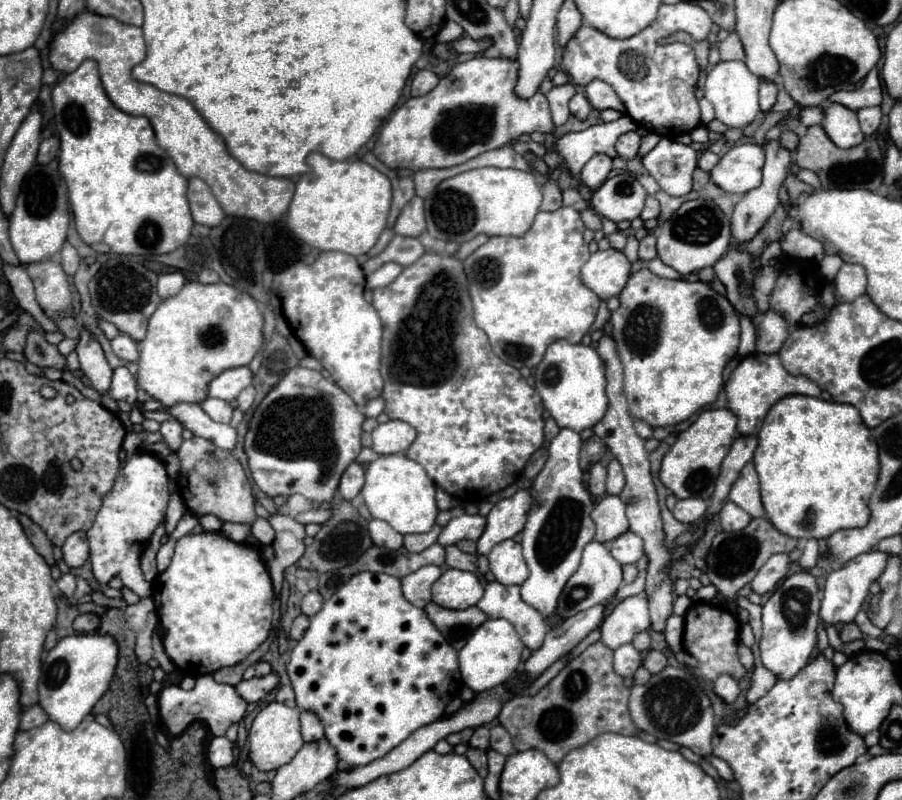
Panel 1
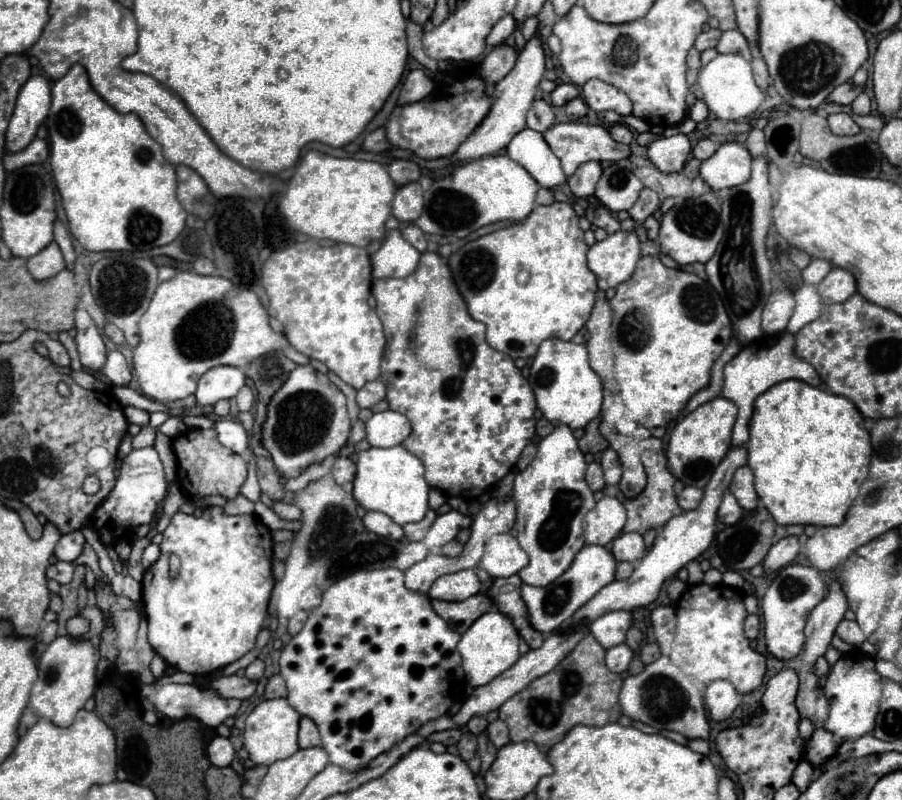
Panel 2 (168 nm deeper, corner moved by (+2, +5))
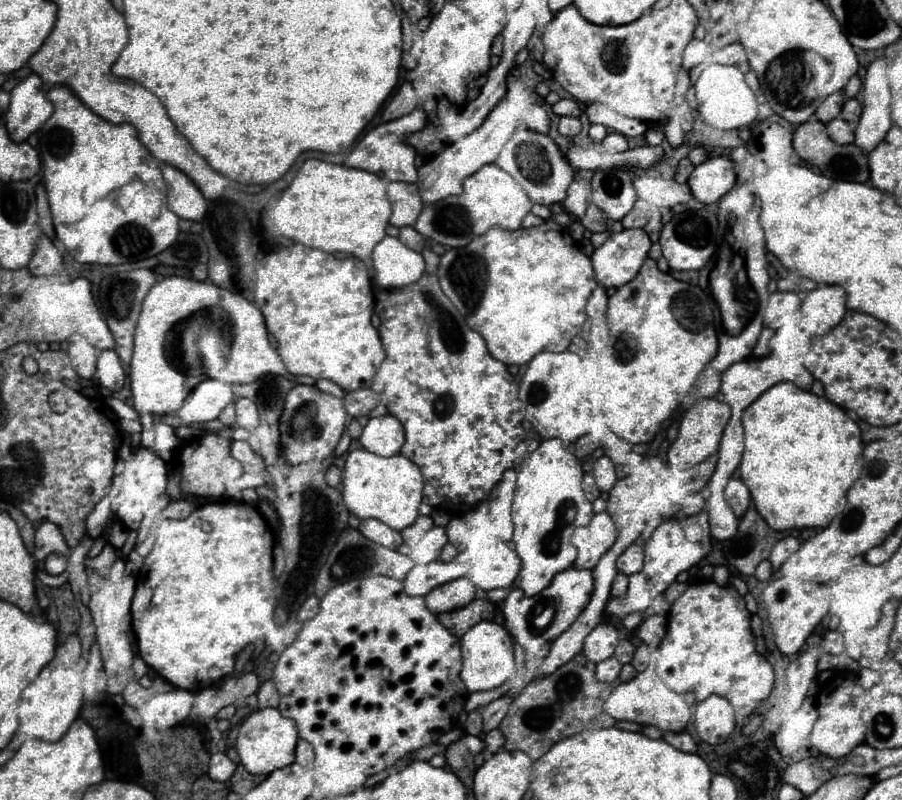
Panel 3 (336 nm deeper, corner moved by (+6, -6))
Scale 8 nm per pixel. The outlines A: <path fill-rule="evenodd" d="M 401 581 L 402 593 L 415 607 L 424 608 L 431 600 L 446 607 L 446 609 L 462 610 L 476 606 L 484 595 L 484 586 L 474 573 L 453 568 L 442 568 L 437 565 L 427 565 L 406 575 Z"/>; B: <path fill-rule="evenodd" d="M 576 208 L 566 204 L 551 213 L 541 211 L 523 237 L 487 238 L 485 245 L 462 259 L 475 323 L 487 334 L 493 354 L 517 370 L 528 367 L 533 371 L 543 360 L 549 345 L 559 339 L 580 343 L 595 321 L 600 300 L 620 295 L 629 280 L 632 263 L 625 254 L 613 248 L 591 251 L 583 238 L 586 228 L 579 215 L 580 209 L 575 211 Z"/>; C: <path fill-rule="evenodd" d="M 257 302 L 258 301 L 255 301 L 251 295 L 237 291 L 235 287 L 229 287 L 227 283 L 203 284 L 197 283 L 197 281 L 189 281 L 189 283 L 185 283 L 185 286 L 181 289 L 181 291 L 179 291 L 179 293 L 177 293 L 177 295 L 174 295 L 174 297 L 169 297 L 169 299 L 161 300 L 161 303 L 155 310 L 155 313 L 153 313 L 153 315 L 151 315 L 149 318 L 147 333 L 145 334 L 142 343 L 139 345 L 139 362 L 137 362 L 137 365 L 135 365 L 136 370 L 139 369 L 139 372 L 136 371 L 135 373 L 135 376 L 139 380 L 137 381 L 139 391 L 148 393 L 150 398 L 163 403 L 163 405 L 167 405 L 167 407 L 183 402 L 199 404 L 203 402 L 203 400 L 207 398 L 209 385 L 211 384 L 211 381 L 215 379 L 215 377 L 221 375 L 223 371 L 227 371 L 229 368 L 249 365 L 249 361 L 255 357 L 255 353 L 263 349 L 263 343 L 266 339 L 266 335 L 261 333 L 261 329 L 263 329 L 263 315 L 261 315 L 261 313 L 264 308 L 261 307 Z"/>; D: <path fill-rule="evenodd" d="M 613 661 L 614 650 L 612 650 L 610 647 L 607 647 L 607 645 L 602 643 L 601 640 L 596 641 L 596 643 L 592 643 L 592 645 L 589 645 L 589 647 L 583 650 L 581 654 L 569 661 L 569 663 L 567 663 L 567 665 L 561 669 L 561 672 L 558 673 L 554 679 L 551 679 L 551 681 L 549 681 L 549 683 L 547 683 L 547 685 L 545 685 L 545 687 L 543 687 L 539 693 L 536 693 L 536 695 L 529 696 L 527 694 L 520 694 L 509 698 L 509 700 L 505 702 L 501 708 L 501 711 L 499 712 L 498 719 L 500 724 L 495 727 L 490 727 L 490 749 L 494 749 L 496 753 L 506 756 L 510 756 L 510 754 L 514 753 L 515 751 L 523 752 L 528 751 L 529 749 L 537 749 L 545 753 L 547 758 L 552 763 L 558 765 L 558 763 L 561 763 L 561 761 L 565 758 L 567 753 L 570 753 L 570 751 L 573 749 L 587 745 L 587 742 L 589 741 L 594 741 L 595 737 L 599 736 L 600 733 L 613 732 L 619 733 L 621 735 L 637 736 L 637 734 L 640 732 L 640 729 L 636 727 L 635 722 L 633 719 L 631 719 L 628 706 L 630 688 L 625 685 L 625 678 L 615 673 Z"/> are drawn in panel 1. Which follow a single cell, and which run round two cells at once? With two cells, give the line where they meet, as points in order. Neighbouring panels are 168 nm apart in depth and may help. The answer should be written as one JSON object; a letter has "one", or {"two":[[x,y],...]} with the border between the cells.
{"A":{"two":[[444,568],[431,585],[432,599]]},"B":{"two":[[592,252],[580,267],[579,278],[599,300]]},"C":"one","D":{"two":[[500,723],[507,731],[515,750]]}}

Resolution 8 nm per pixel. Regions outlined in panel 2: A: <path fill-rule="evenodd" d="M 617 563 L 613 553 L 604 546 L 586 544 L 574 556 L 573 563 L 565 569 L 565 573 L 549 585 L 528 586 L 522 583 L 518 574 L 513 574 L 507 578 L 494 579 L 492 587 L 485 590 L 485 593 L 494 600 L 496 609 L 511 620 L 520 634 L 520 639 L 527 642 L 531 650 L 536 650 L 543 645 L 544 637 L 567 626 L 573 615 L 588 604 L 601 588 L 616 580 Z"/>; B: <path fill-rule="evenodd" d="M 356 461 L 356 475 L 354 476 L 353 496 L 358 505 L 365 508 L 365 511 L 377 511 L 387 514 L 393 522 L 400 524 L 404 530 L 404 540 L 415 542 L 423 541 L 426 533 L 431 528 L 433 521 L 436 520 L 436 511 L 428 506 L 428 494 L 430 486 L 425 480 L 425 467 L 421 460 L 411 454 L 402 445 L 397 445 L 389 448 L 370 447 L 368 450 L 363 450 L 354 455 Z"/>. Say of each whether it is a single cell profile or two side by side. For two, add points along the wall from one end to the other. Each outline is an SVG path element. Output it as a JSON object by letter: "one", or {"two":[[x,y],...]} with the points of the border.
{"A":{"two":[[522,583],[519,592],[525,606],[525,619],[531,627],[544,636]]},"B":{"two":[[429,508],[422,518],[405,523],[402,526]]}}

